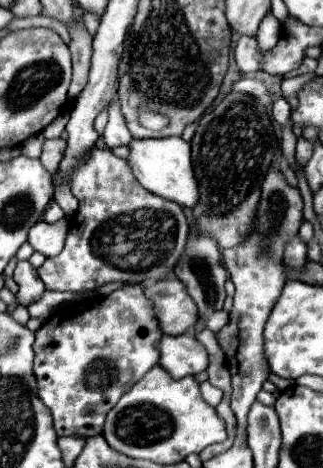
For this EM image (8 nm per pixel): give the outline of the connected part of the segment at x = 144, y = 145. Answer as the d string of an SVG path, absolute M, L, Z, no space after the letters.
M169 136L169 138L145 138L145 140L137 140L133 138L129 142L129 168L133 170L133 176L137 178L137 182L147 188L153 194L159 194L161 198L179 202L181 206L195 206L199 202L199 186L197 180L193 176L193 168L191 168L191 146L189 142L185 142L179 136Z

